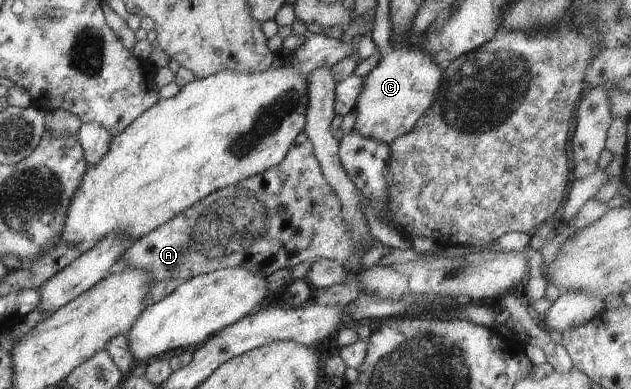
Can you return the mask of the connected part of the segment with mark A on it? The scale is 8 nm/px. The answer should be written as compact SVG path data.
M302 132L294 139L293 145L289 148L289 151L286 153L286 156L282 159L280 164L265 170L262 174L248 177L236 184L224 187L222 190L211 192L206 198L203 198L194 204L194 206L187 208L179 215L172 217L172 220L155 228L146 236L132 241L128 248L126 248L125 251L122 251L119 260L120 262L124 262L124 269L142 269L145 273L150 272L152 275L151 280L154 281L154 284L156 284L158 280L176 280L176 278L180 278L180 280L183 280L184 282L187 281L188 278L194 278L195 276L214 272L218 269L227 269L228 267L244 267L250 272L267 277L273 272L276 272L276 270L280 270L281 268L292 268L292 266L296 266L296 264L300 264L300 262L314 260L314 258L328 259L344 264L345 261L348 261L349 258L355 254L355 246L353 242L353 234L347 229L347 226L343 221L341 202L336 196L336 191L323 175L318 159L315 157L311 140Z

